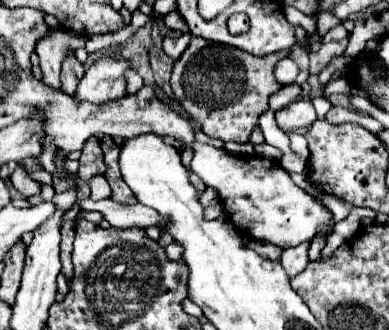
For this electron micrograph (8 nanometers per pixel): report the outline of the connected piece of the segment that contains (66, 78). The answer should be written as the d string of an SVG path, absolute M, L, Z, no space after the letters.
M73 53L67 55L67 59L63 61L63 69L61 69L61 91L75 97L75 91L77 91L79 81L83 79L83 73L85 73L85 69L75 59L75 55Z

